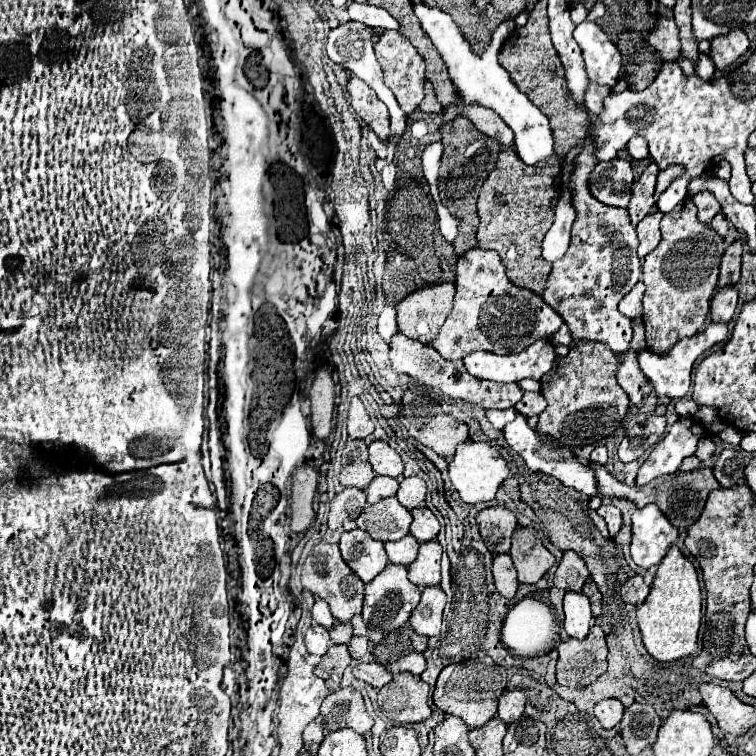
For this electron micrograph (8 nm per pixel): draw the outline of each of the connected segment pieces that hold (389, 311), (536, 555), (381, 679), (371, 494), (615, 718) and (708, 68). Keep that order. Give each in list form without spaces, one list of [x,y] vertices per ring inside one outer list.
[[[387,305],[383,309],[383,313],[379,315],[379,325],[377,325],[379,335],[389,343],[389,339],[393,337],[393,333],[397,331],[397,311],[395,305]]]
[[[517,527],[509,551],[519,575],[519,583],[537,583],[553,565],[555,557],[543,547],[533,527]]]
[[[359,663],[353,667],[353,675],[365,683],[369,683],[375,689],[381,689],[383,685],[387,685],[393,675],[387,671],[387,667],[379,665],[379,663]]]
[[[377,475],[373,479],[373,483],[365,491],[367,493],[367,503],[373,505],[373,503],[377,503],[377,501],[381,501],[385,497],[393,497],[397,493],[397,489],[399,489],[399,481],[397,479]]]
[[[603,699],[595,705],[595,717],[605,729],[613,729],[623,717],[623,703],[619,699]]]
[[[701,53],[701,59],[695,63],[695,71],[697,71],[697,75],[699,75],[701,79],[711,81],[711,79],[715,77],[715,65],[713,65],[711,57],[707,57],[707,55]]]

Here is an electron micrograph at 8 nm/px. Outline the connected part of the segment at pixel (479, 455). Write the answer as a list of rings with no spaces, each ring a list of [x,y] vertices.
[[[475,441],[461,443],[457,447],[457,453],[455,453],[453,461],[449,463],[449,479],[451,479],[453,487],[459,491],[461,499],[465,503],[469,503],[469,505],[493,501],[495,495],[497,495],[497,491],[499,491],[499,487],[503,485],[503,481],[507,477],[509,477],[507,461],[489,443],[475,443]]]

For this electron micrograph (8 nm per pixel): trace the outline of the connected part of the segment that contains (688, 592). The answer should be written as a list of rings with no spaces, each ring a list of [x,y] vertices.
[[[673,545],[659,563],[651,583],[651,593],[637,605],[637,625],[645,649],[657,661],[675,661],[697,651],[697,633],[701,625],[701,587],[693,563]]]

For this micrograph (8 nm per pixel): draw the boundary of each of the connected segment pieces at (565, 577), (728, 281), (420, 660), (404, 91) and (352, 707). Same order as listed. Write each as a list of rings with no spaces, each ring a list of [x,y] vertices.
[[[565,551],[563,559],[555,571],[553,583],[559,589],[567,589],[567,591],[581,591],[583,583],[589,577],[589,569],[583,561],[583,557],[579,557],[575,551]]]
[[[735,241],[723,253],[721,273],[719,273],[719,287],[731,287],[731,285],[735,285],[739,281],[739,273],[741,273],[741,251],[743,251],[743,243]]]
[[[409,653],[409,655],[401,657],[399,661],[391,663],[389,669],[393,675],[399,675],[403,671],[413,673],[413,675],[421,675],[425,671],[425,657],[421,653]]]
[[[385,31],[379,41],[375,43],[375,55],[383,67],[385,73],[385,85],[393,91],[393,95],[397,97],[401,109],[405,115],[413,113],[419,103],[423,101],[423,85],[425,85],[425,59],[419,55],[419,51],[415,51],[413,43],[397,33],[397,31]]]
[[[353,687],[337,689],[325,697],[321,705],[321,721],[327,733],[349,727],[359,735],[365,735],[373,727],[373,719],[365,709],[363,697]]]

